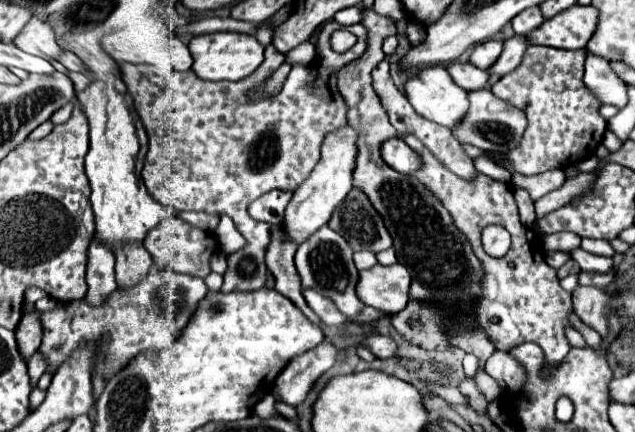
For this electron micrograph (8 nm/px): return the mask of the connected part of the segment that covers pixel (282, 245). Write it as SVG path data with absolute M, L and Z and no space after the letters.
M271 227L271 243L265 253L265 263L267 263L269 273L275 279L275 289L279 293L283 293L285 297L289 297L315 325L319 325L317 315L305 303L303 289L297 279L297 271L293 267L295 251L297 251L297 247L293 247L293 243L285 243L285 239L281 239L281 235L277 235L277 227Z

